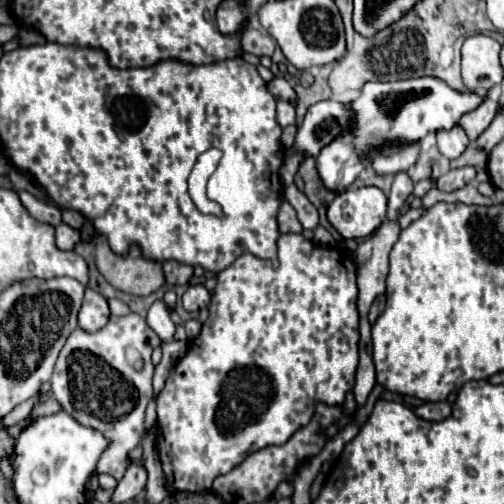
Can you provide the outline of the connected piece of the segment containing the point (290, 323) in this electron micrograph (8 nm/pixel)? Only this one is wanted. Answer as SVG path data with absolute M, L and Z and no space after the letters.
M281 235L277 241L277 267L269 259L259 259L245 251L239 255L227 269L217 275L217 287L213 291L213 299L209 305L209 319L203 323L199 337L191 343L187 355L177 361L171 369L163 391L157 397L157 449L163 465L165 481L171 491L189 491L189 493L205 493L211 489L215 477L229 473L237 467L249 453L259 451L267 445L283 445L297 429L305 427L317 403L325 405L341 405L345 401L345 393L355 383L357 369L357 345L359 345L359 313L357 313L357 283L355 283L355 263L351 255L345 255L337 247L321 247L313 245L313 241L303 235Z

